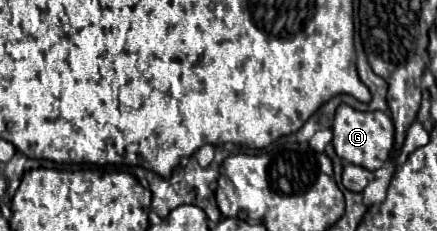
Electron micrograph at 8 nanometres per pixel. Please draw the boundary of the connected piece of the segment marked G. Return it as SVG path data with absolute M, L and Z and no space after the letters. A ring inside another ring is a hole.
M340 104L334 114L332 132L332 144L336 154L348 160L350 164L356 164L374 172L382 168L382 164L392 156L394 124L390 116L384 112L358 112L346 104Z

